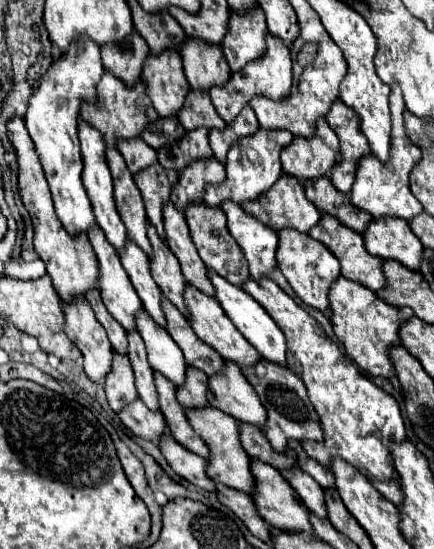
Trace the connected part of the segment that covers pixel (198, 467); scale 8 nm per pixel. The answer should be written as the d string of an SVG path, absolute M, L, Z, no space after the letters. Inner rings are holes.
M165 432L163 438L159 440L159 448L161 448L161 454L165 456L167 464L175 470L175 474L185 478L193 486L215 492L213 480L209 480L205 474L205 464L207 464L205 458L199 458L197 454L179 446L179 442L175 442L175 438L171 438L169 432Z

